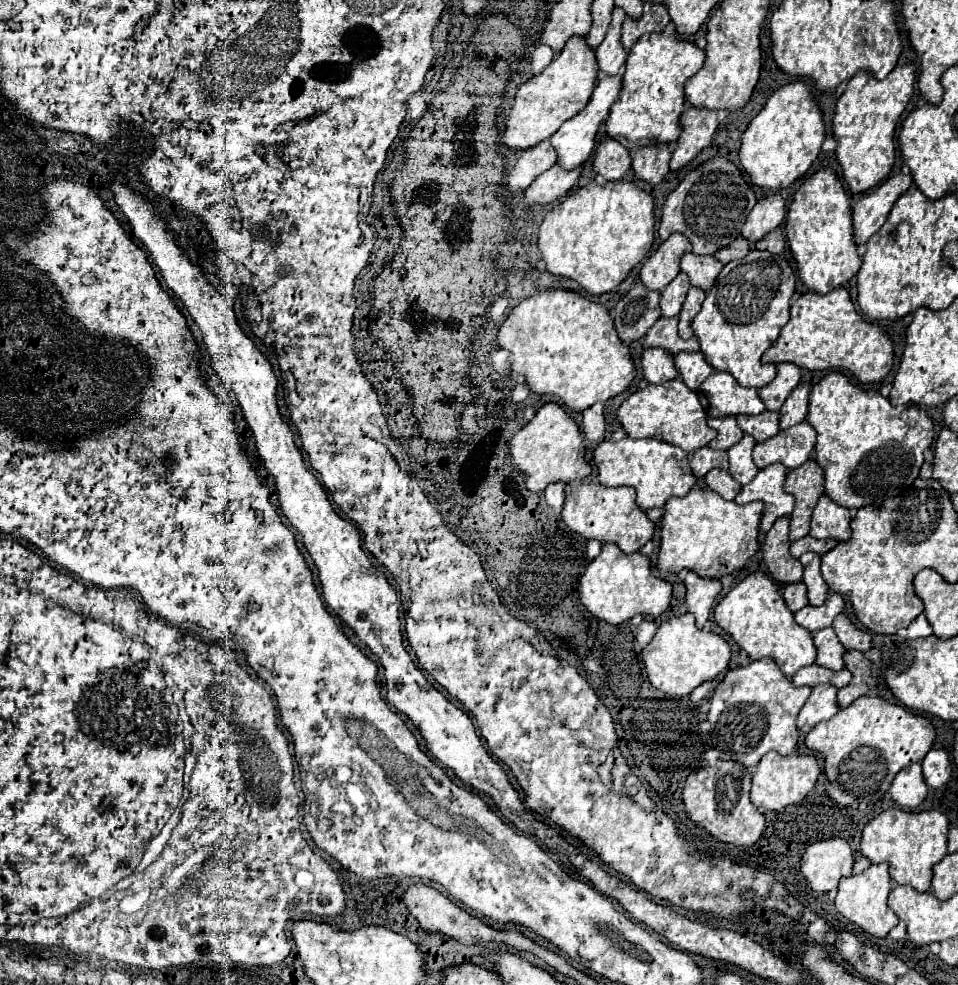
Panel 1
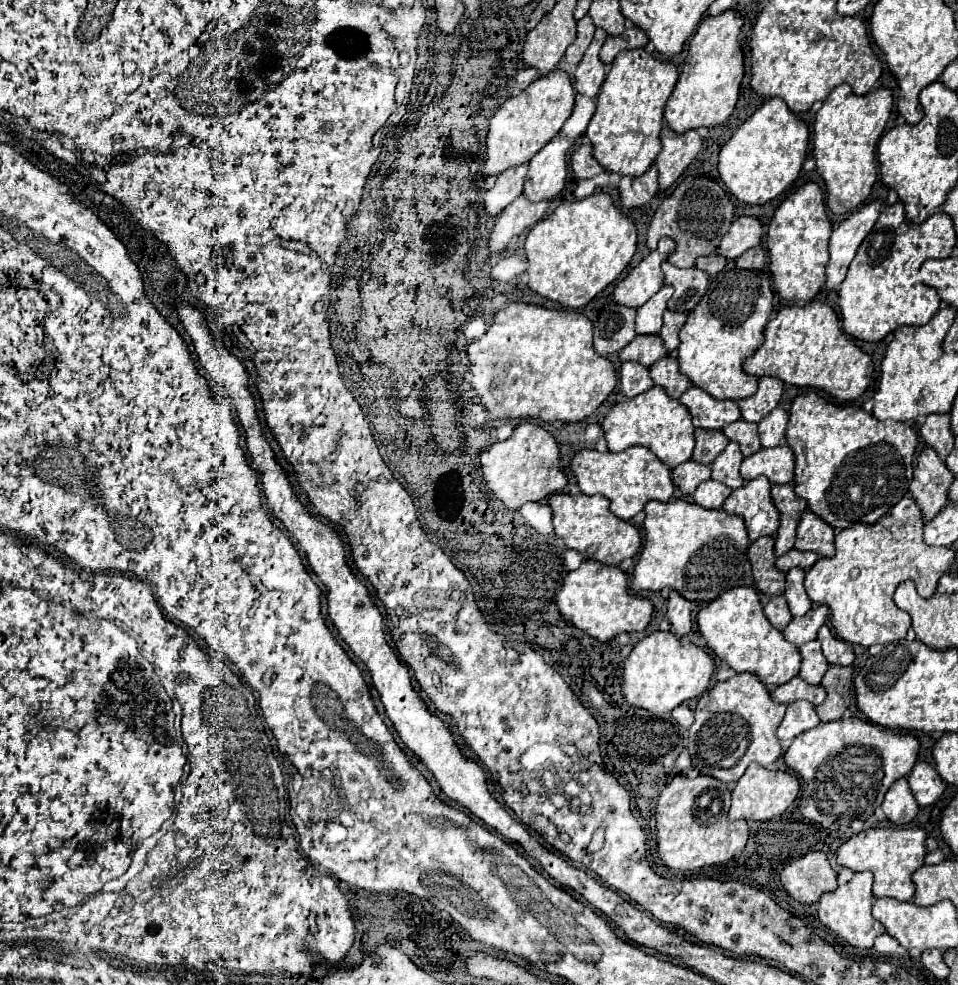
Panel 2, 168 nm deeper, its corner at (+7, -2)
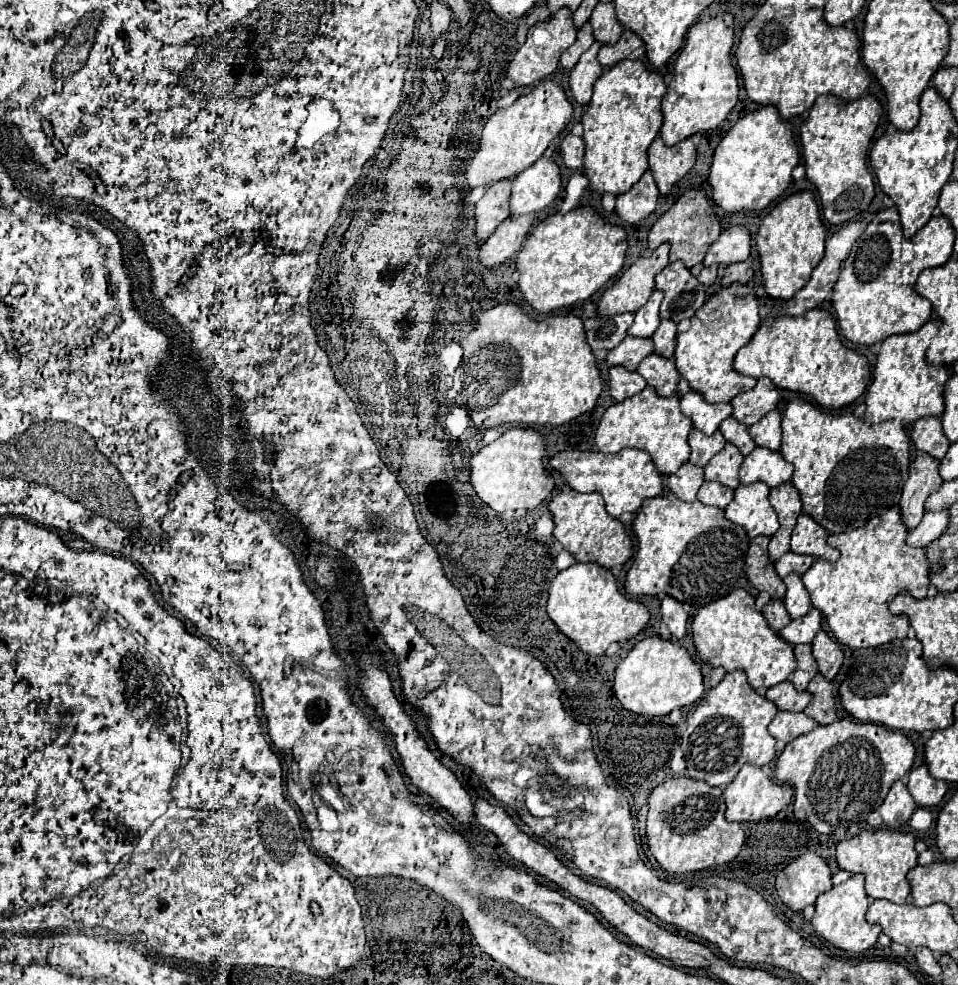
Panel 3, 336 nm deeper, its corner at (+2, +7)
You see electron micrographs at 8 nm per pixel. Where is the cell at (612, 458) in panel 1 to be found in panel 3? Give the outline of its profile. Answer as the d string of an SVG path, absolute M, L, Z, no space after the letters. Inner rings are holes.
M626 447L616 455L606 455L600 451L562 451L550 459L550 465L564 475L566 483L572 489L580 493L602 493L606 501L606 511L612 517L620 517L626 511L636 513L644 499L662 493L662 475L652 463L650 453L642 449Z

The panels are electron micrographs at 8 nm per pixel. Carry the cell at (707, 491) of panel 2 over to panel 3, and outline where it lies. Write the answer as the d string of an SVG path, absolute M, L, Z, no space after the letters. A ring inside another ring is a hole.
M704 481L698 491L698 501L702 501L704 505L720 507L720 509L724 509L732 501L732 497L734 497L734 491L718 481Z

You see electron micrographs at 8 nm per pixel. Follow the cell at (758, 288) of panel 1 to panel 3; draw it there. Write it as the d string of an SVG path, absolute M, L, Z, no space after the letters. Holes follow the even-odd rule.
M732 283L720 287L708 297L708 301L694 313L690 327L676 337L676 369L690 383L692 391L704 395L710 403L732 401L738 393L748 391L756 385L758 379L746 377L734 371L734 355L744 347L760 327L760 301L754 293L754 287L748 283Z

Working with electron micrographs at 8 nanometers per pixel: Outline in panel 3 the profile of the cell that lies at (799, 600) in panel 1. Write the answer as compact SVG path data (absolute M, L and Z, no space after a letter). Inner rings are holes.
M772 599L772 601L762 609L762 613L764 613L768 625L774 627L774 631L780 631L780 629L792 619L790 613L786 611L786 607L784 607L784 601L780 601L780 599Z

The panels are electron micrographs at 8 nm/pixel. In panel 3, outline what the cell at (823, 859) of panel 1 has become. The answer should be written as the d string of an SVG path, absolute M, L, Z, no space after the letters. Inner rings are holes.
M806 851L784 867L776 877L776 891L788 907L802 911L806 905L816 903L816 897L832 887L832 871L824 857Z

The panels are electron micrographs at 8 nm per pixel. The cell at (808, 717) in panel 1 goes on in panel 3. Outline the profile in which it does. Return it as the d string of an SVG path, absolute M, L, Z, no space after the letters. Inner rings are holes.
M778 711L776 717L772 719L772 723L768 725L770 735L774 735L776 739L788 743L790 739L796 739L798 735L812 731L816 727L816 721L812 717L808 717L806 713L796 713L796 711Z

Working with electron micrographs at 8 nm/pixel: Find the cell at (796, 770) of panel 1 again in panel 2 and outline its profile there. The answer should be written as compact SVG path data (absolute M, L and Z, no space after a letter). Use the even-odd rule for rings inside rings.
M751 764L745 774L739 778L735 788L731 790L731 808L727 818L729 820L771 820L781 816L797 798L799 794L799 780L791 772L783 770L767 770L759 764Z

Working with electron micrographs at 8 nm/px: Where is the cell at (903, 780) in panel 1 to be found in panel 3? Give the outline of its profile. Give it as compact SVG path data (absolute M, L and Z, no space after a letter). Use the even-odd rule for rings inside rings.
M896 781L890 787L890 791L888 791L888 795L886 795L886 799L884 799L882 807L880 807L880 815L882 815L884 825L890 827L890 829L896 829L896 827L908 823L910 815L918 807L916 801L912 801L912 799L914 797L906 789L906 785L902 781Z

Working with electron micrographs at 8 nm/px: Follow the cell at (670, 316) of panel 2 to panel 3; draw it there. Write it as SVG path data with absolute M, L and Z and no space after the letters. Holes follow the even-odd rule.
M662 319L660 327L656 329L656 333L652 335L654 339L654 353L662 355L662 357L672 357L674 355L674 347L676 347L676 333L678 333L678 325L670 319Z

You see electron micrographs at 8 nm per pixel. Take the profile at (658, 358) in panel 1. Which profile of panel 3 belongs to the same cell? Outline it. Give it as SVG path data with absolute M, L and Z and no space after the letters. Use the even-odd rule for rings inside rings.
M616 365L616 367L610 367L608 387L610 387L610 395L616 401L624 401L626 397L632 397L638 391L642 391L646 387L646 381L638 371L628 371L626 367Z

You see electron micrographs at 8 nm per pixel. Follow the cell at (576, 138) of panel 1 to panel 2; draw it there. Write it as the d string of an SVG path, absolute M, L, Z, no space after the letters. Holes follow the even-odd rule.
M555 136L547 146L531 158L529 170L525 176L523 196L531 202L553 200L565 186L567 176L567 154L573 148L575 140Z

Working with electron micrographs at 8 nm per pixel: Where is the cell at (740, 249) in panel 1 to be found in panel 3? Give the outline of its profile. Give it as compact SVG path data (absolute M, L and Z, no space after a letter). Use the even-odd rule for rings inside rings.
M698 263L698 265L694 265L694 269L690 269L696 277L698 277L698 281L702 281L704 285L712 285L714 281L716 281L716 277L718 277L718 265L710 265L710 267L706 267L704 263Z

